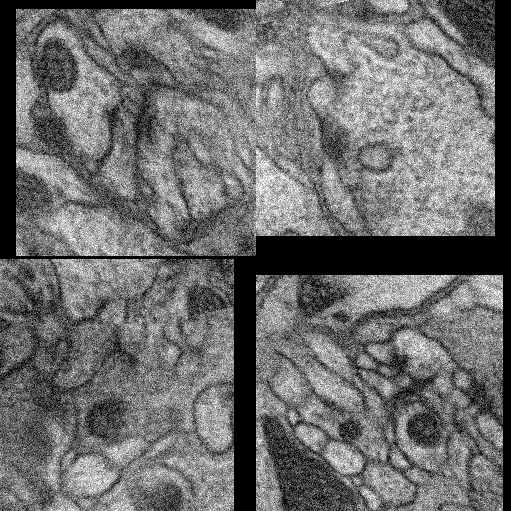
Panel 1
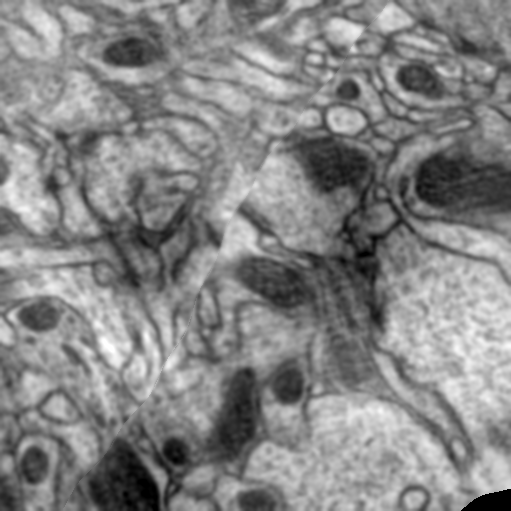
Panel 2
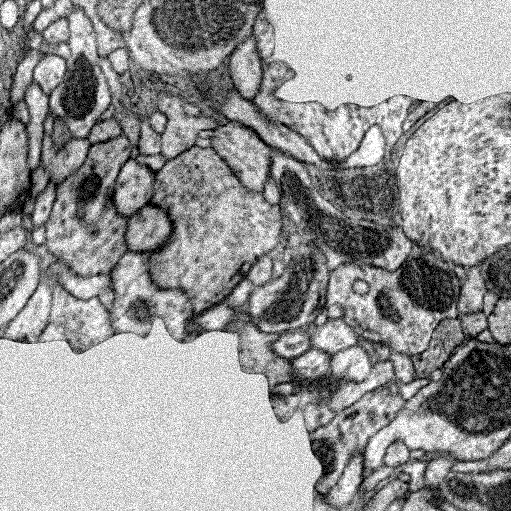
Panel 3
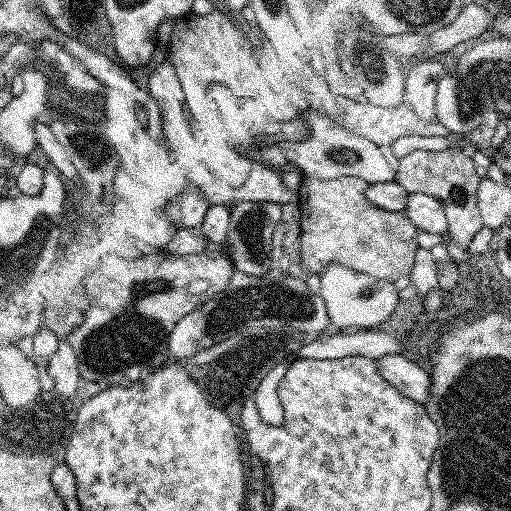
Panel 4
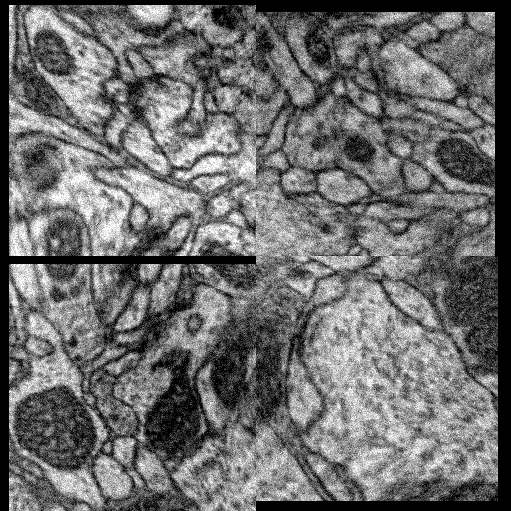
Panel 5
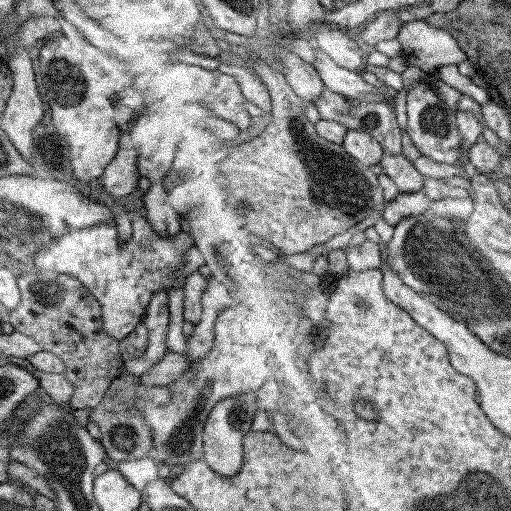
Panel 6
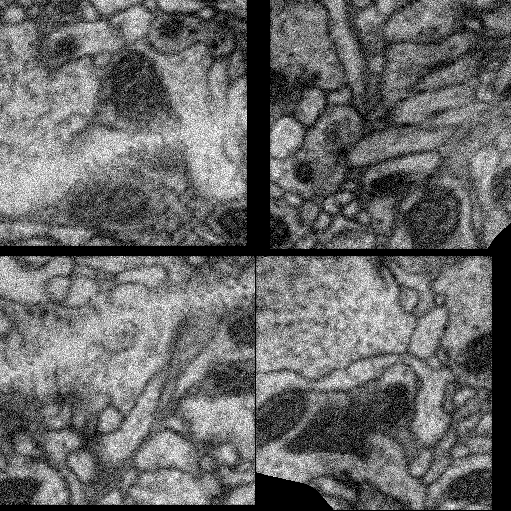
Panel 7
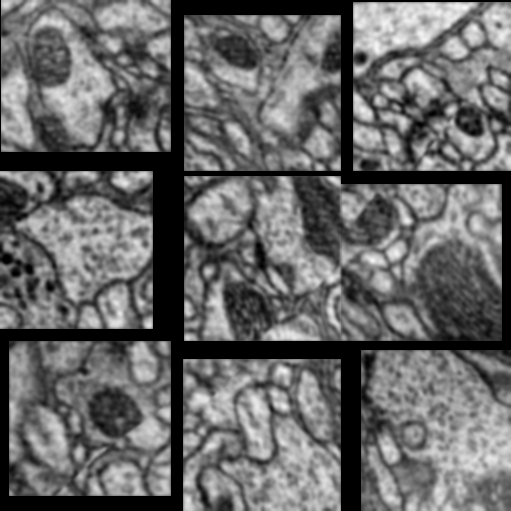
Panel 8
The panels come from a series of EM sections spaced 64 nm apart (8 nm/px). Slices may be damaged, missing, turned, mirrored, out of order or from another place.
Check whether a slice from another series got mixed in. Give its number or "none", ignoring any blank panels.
none

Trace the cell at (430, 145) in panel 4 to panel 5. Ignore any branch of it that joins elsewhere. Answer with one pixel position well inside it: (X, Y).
(277, 138)

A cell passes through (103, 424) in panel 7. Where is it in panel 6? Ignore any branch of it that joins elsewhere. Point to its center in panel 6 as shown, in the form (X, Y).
(125, 229)

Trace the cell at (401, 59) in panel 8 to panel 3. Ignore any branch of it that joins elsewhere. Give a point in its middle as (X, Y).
(1, 245)

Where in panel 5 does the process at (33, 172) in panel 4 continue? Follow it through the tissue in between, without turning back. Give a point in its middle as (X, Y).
(35, 347)

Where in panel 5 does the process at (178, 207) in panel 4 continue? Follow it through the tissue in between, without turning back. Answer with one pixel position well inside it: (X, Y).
(150, 268)

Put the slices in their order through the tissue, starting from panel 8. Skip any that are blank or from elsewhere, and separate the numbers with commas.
8, 1, 6, 2, 7, 5, 3, 4

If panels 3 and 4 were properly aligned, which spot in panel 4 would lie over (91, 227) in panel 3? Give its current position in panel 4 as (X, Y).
(436, 177)

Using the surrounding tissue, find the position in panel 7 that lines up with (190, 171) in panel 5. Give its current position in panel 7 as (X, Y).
(127, 495)

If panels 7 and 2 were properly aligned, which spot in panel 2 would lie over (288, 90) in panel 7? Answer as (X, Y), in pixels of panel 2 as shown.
(315, 146)

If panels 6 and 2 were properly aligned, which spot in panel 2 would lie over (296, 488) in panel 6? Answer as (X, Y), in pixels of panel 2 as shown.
(372, 434)

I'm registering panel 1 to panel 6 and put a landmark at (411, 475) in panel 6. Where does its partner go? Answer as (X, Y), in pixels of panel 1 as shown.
(420, 217)

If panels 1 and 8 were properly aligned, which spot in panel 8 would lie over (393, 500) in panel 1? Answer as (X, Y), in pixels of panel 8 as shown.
(424, 210)

